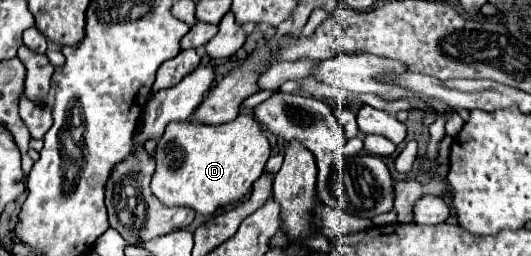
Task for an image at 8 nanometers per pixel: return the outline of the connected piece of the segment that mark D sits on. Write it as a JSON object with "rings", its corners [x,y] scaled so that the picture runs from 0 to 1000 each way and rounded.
{"rings":[[[450,449],[424,488],[367,480],[363,465],[318,480],[292,574],[296,660],[284,707],[288,762],[318,809],[360,809],[371,840],[390,848],[427,793],[454,785],[492,691],[507,613],[507,543],[473,449]]]}

